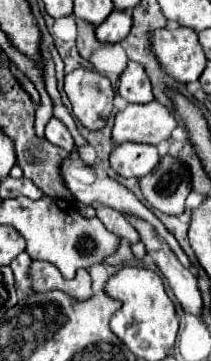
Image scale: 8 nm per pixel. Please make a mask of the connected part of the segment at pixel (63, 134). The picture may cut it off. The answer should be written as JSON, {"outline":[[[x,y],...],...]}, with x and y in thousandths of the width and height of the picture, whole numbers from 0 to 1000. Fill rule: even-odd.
{"outline":[[[261,321],[223,338],[223,349],[213,349],[213,377],[223,377],[223,388],[232,388],[242,399],[261,399],[261,404],[280,404],[280,410],[299,410],[299,416],[318,416],[318,421],[346,416],[346,382],[336,382],[318,349],[308,349],[289,332],[270,332]]]}

